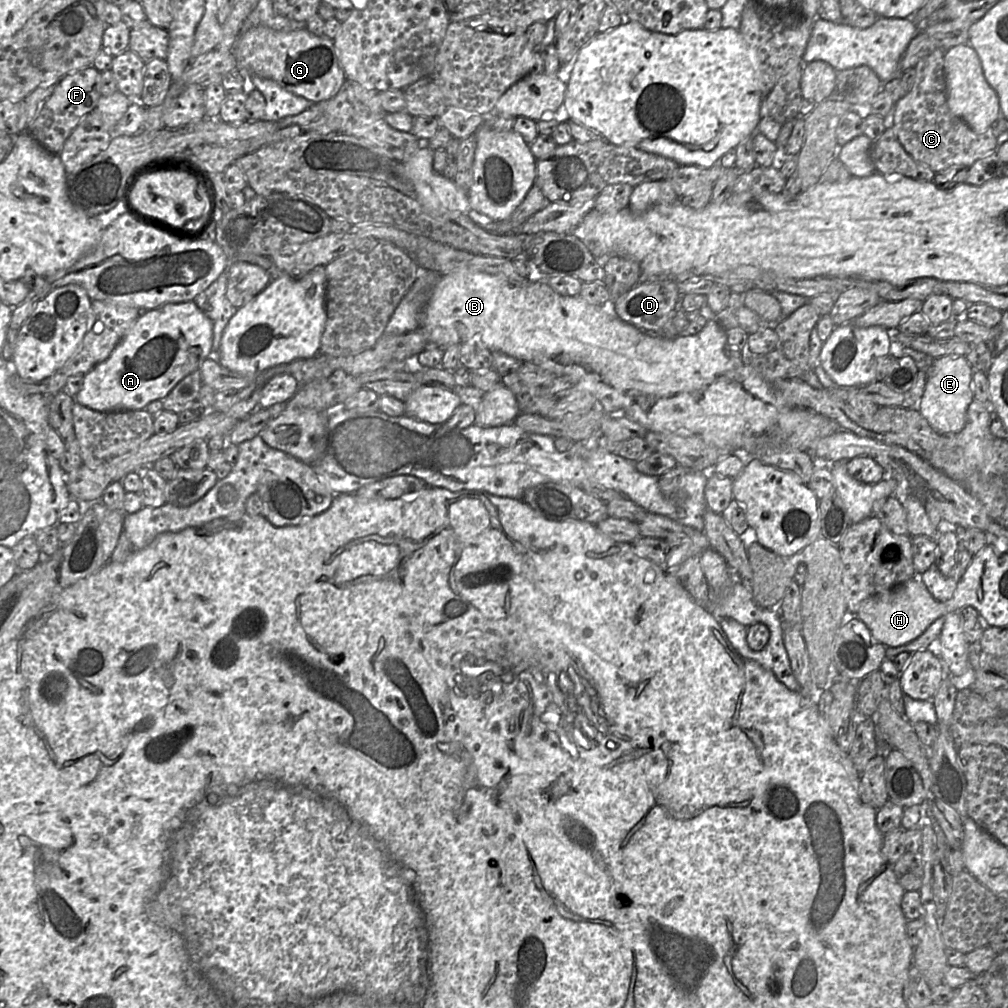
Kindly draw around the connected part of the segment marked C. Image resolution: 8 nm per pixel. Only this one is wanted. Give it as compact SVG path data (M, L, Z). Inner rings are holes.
M936 48L918 62L913 88L898 100L893 113L893 130L904 149L916 161L935 173L957 165L970 167L978 159L995 152L998 139L992 127L982 134L977 134L965 121L950 111L944 68L946 51Z

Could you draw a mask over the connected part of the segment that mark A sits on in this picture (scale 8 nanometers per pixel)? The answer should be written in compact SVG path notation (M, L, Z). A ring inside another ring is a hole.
M194 301L172 303L142 313L110 356L87 374L81 390L74 396L82 406L101 412L139 410L154 400L162 400L185 376L200 368L210 356L213 343L213 325Z

